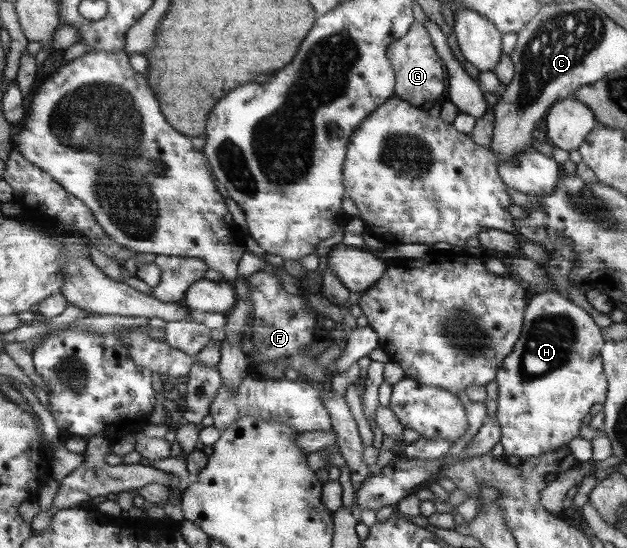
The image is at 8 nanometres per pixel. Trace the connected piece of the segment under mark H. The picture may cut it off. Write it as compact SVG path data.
M543 290L543 292L533 293L533 298L529 300L529 304L524 312L522 334L513 347L511 354L501 363L495 378L498 388L496 418L497 423L499 423L499 429L501 429L499 444L503 447L501 455L503 458L520 463L523 460L534 458L534 456L551 453L561 447L567 447L569 441L577 438L577 433L579 433L581 429L581 420L583 420L583 416L589 412L589 408L594 404L604 404L608 392L607 376L604 370L601 370L602 357L600 356L600 350L601 344L604 344L604 340L601 337L599 326L595 325L591 318L583 309L571 303L567 297L561 296L561 294L553 290Z

